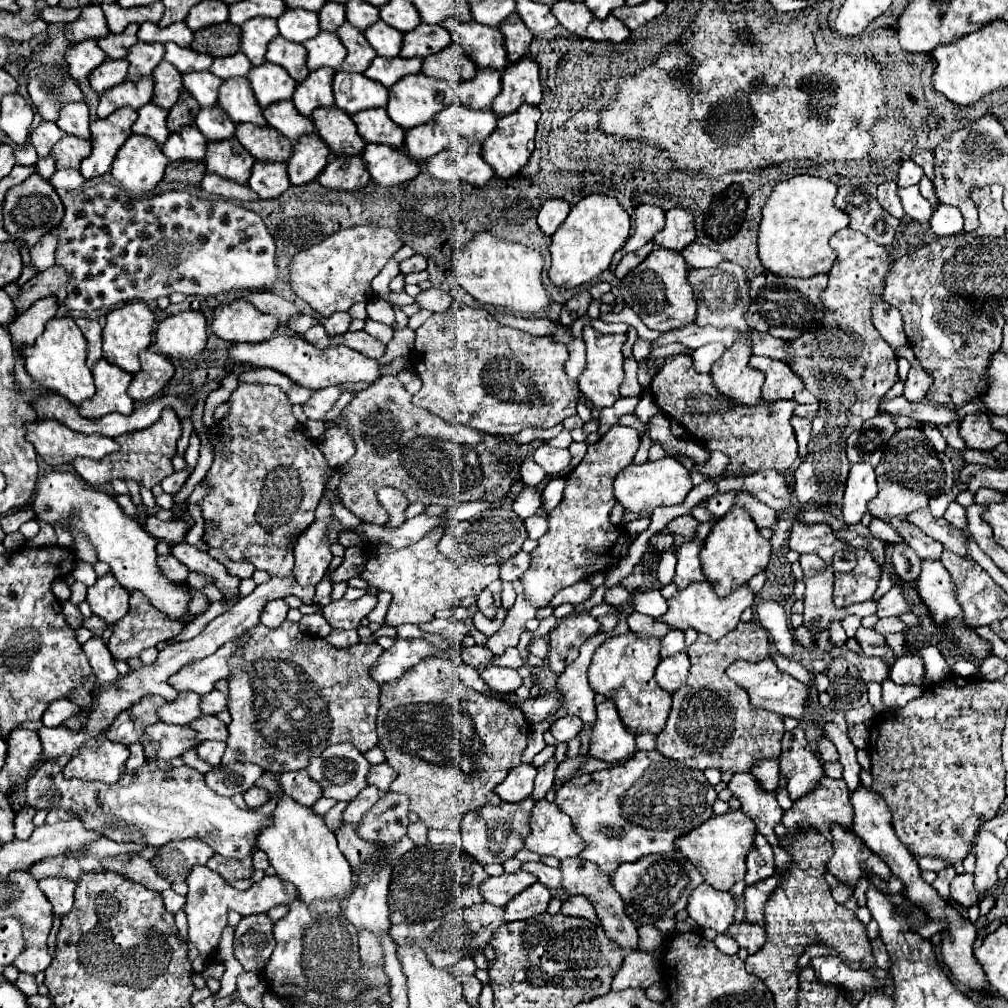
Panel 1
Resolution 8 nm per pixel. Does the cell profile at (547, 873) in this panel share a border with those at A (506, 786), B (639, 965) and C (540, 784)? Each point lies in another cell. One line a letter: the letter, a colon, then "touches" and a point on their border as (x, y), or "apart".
A: apart
B: apart
C: apart

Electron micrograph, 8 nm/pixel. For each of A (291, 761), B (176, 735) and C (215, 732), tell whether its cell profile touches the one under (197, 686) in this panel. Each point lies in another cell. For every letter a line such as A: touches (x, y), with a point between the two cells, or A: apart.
A: touches (238, 653)
B: apart
C: apart

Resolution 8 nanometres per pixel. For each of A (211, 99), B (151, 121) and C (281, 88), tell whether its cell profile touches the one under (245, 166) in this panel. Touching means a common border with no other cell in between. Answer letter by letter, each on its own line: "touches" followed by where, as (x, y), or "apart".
A: apart
B: apart
C: apart

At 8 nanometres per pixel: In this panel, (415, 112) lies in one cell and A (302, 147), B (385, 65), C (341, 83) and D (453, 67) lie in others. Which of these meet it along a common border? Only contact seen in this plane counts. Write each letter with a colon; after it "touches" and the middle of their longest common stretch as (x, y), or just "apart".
A: apart
B: touches (404, 77)
C: touches (387, 98)
D: touches (432, 77)

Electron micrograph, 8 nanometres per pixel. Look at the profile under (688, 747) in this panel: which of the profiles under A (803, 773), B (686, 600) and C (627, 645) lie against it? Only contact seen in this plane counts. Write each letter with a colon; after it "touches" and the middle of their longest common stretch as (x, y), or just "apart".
A: touches (780, 744)
B: touches (722, 636)
C: touches (668, 715)

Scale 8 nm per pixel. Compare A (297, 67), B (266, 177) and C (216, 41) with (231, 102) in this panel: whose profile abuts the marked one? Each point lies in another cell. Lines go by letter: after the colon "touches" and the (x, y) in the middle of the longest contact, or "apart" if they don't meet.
A: apart
B: apart
C: apart

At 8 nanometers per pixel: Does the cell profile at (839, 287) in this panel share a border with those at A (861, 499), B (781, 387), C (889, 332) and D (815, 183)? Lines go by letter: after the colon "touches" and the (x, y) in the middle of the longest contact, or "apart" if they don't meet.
A: touches (845, 482)
B: touches (801, 380)
C: touches (878, 330)
D: touches (833, 248)

